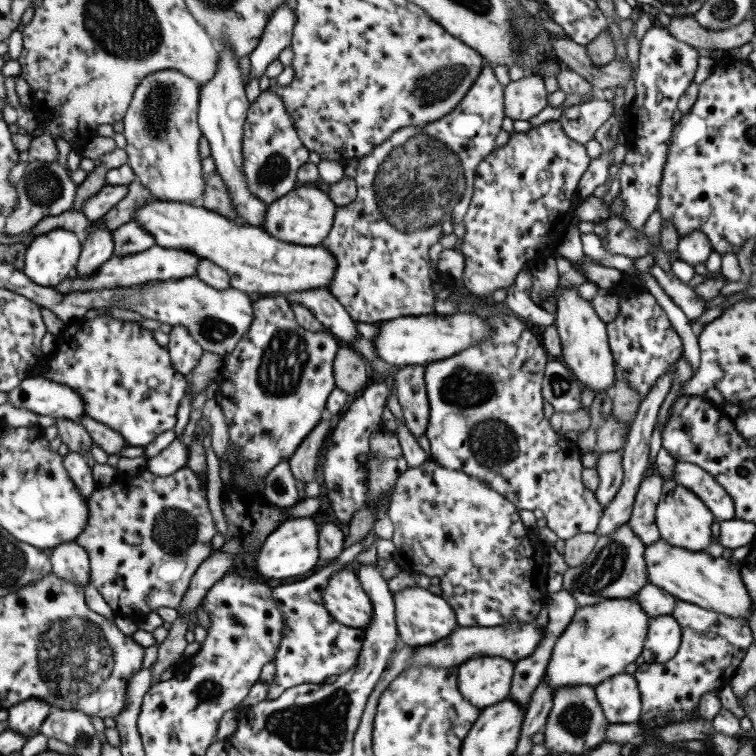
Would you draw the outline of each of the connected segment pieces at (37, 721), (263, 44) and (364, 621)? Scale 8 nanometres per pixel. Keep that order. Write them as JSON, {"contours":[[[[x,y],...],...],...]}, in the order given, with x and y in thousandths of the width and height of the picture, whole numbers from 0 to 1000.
{"contours":[[[[42,922],[13,935],[11,942],[11,964],[29,971],[32,979],[40,979],[53,968],[53,959],[66,944],[66,933],[61,927]]],[[[378,1],[360,17],[358,25],[352,30],[349,45],[344,49],[341,62],[328,74],[332,82],[331,95],[328,101],[321,101],[325,112],[333,103],[344,103],[352,89],[368,78],[377,63],[385,61],[392,22]]],[[[471,749],[456,750],[437,763],[427,795],[450,825],[481,833],[493,819],[493,802],[474,767]]]]}

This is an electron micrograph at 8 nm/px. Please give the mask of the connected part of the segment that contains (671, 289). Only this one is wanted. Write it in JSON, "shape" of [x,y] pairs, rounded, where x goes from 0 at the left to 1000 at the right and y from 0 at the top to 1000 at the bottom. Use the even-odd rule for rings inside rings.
{"shape":[[[864,349],[857,358],[868,368],[868,373],[873,376],[873,381],[878,384],[880,389],[902,409],[911,426],[931,415],[935,399],[923,397],[918,382],[902,374],[889,360],[881,360],[868,349]]]}

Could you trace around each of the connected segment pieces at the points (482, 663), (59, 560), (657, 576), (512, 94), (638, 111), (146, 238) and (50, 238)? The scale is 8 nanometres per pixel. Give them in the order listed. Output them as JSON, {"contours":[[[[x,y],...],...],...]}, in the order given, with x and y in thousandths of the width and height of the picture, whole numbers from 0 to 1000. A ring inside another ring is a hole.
{"contours":[[[[632,868],[606,881],[610,919],[630,937],[651,935],[672,923],[681,877],[663,868]]],[[[86,717],[62,729],[69,758],[89,770],[116,775],[120,754],[116,731],[101,717]]],[[[873,712],[853,724],[853,739],[857,770],[889,784],[896,794],[975,817],[991,817],[989,810],[999,804],[976,750],[955,735],[944,737],[935,729],[915,730],[897,725]]],[[[710,98],[675,107],[665,118],[668,153],[677,159],[701,159],[724,140],[720,103]]],[[[870,30],[857,37],[854,45],[847,53],[844,93],[841,93],[839,106],[839,116],[841,116],[840,131],[828,144],[821,165],[825,180],[828,180],[831,201],[828,201],[824,214],[815,220],[812,228],[812,233],[815,234],[813,253],[820,254],[819,258],[827,267],[824,283],[820,283],[820,286],[843,306],[851,304],[854,290],[872,272],[876,229],[892,168],[892,159],[889,157],[892,156],[892,146],[896,143],[899,128],[917,108],[923,75],[923,65],[918,65],[913,58],[894,53],[878,34]]],[[[175,290],[149,304],[151,339],[172,339],[172,336],[193,332],[206,323],[206,316],[187,296]]],[[[75,302],[41,313],[32,336],[30,362],[45,376],[74,381],[87,366],[95,364],[104,347],[107,323],[103,312],[89,303]]]]}

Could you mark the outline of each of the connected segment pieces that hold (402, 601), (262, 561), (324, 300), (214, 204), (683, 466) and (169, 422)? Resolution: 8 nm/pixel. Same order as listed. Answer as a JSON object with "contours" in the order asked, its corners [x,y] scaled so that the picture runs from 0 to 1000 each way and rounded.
{"contours":[[[[557,772],[538,776],[520,784],[522,796],[522,821],[528,844],[540,854],[567,853],[578,847],[589,845],[606,831],[601,806],[583,787],[561,779]]],[[[397,684],[376,689],[345,720],[345,726],[336,734],[336,754],[341,762],[352,767],[378,767],[378,765],[394,765],[405,757],[415,753],[421,746],[421,688],[411,684]]],[[[413,382],[413,385],[389,385],[376,389],[384,402],[394,401],[405,405],[406,410],[429,431],[442,447],[455,450],[463,458],[470,447],[476,444],[471,437],[471,425],[447,401],[447,397],[434,382]]],[[[286,228],[271,237],[269,265],[270,275],[291,282],[294,286],[317,296],[323,296],[321,288],[308,275],[304,258],[300,255],[300,249],[295,242],[294,234],[288,233]]],[[[896,610],[888,634],[919,651],[921,656],[942,676],[947,692],[974,685],[970,661],[959,646],[922,614]]],[[[143,417],[127,418],[124,423],[99,421],[78,440],[70,467],[56,481],[53,497],[95,513],[108,526],[114,548],[153,567],[169,589],[192,593],[209,574],[230,569],[235,537],[250,508],[226,478],[224,460],[209,455],[202,440],[183,427],[152,423]]]]}

